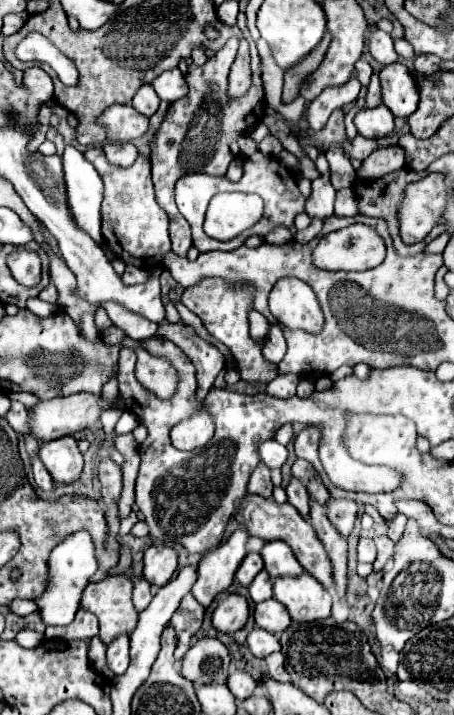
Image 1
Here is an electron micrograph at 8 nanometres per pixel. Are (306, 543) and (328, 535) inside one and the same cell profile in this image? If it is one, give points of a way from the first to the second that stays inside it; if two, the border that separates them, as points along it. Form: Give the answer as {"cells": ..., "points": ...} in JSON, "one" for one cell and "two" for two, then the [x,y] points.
{"cells":"two","points":[[308,520],[315,529],[316,537],[323,543],[324,549],[331,559],[332,577],[334,577],[334,587],[332,590]]}

